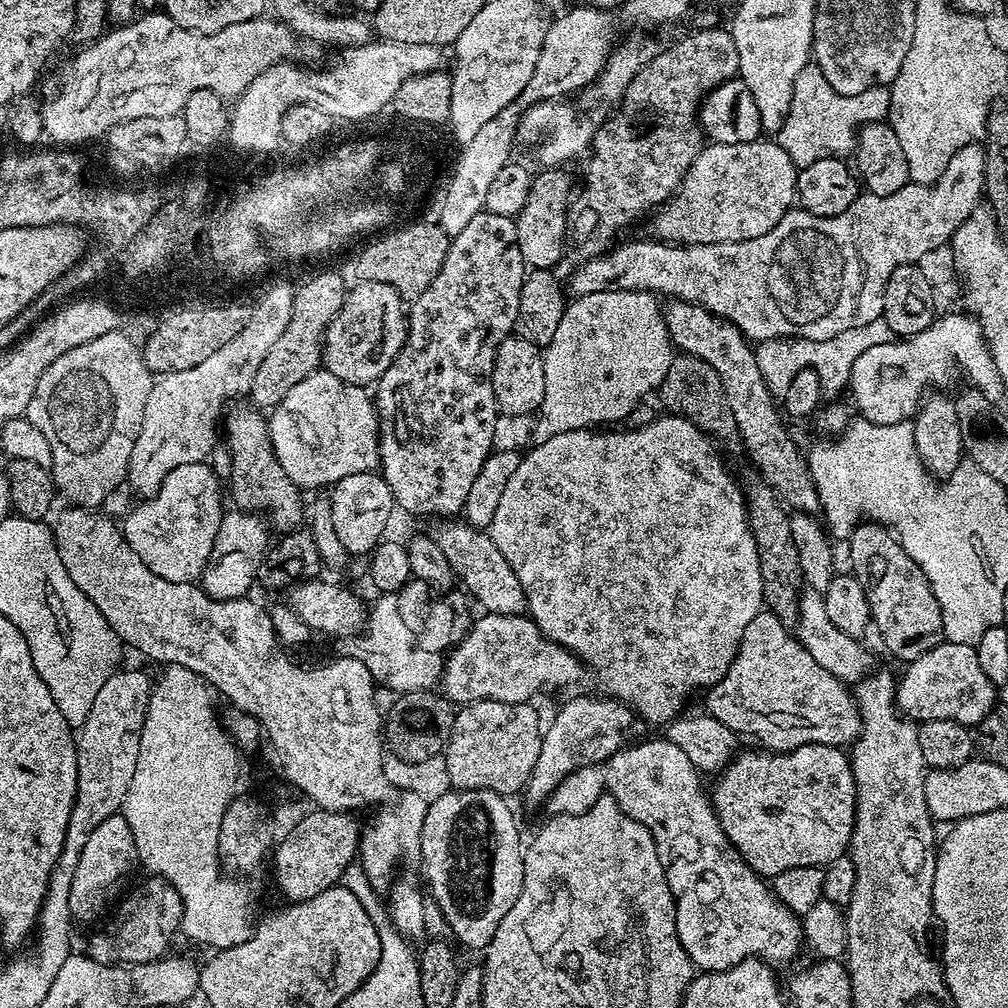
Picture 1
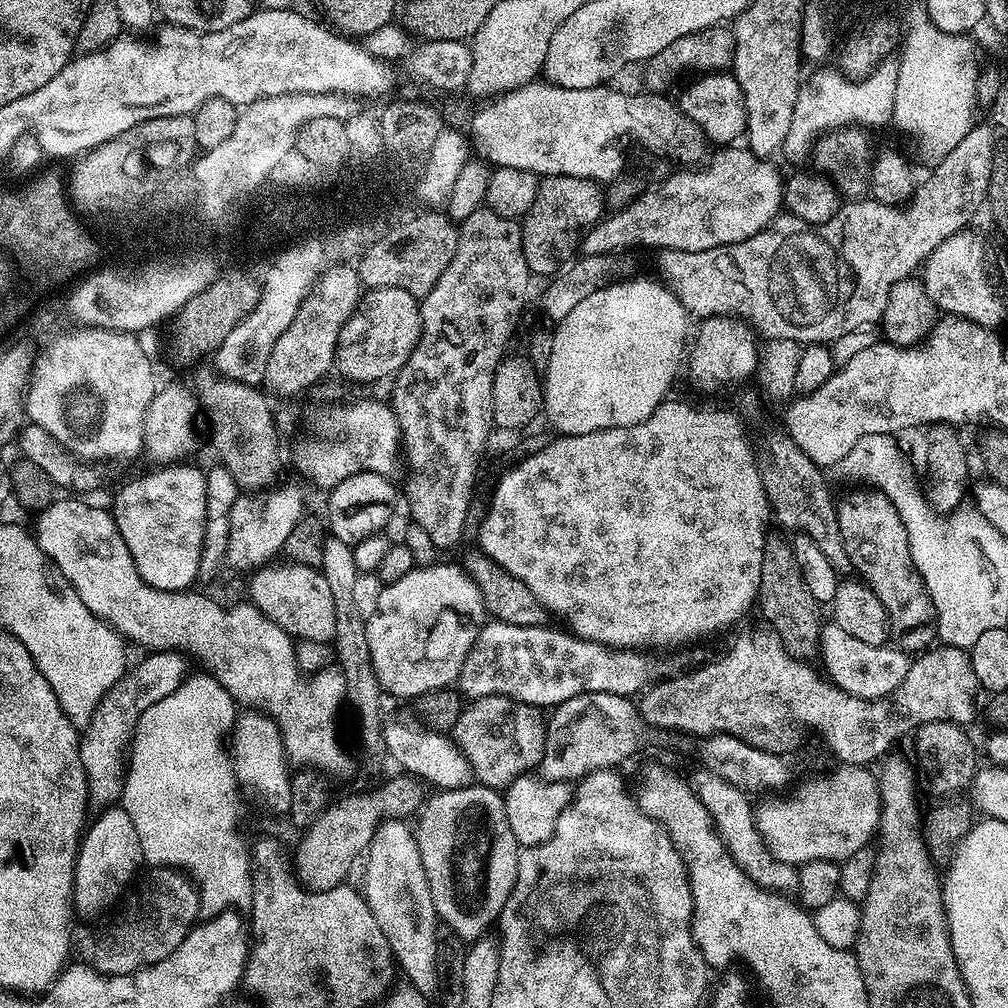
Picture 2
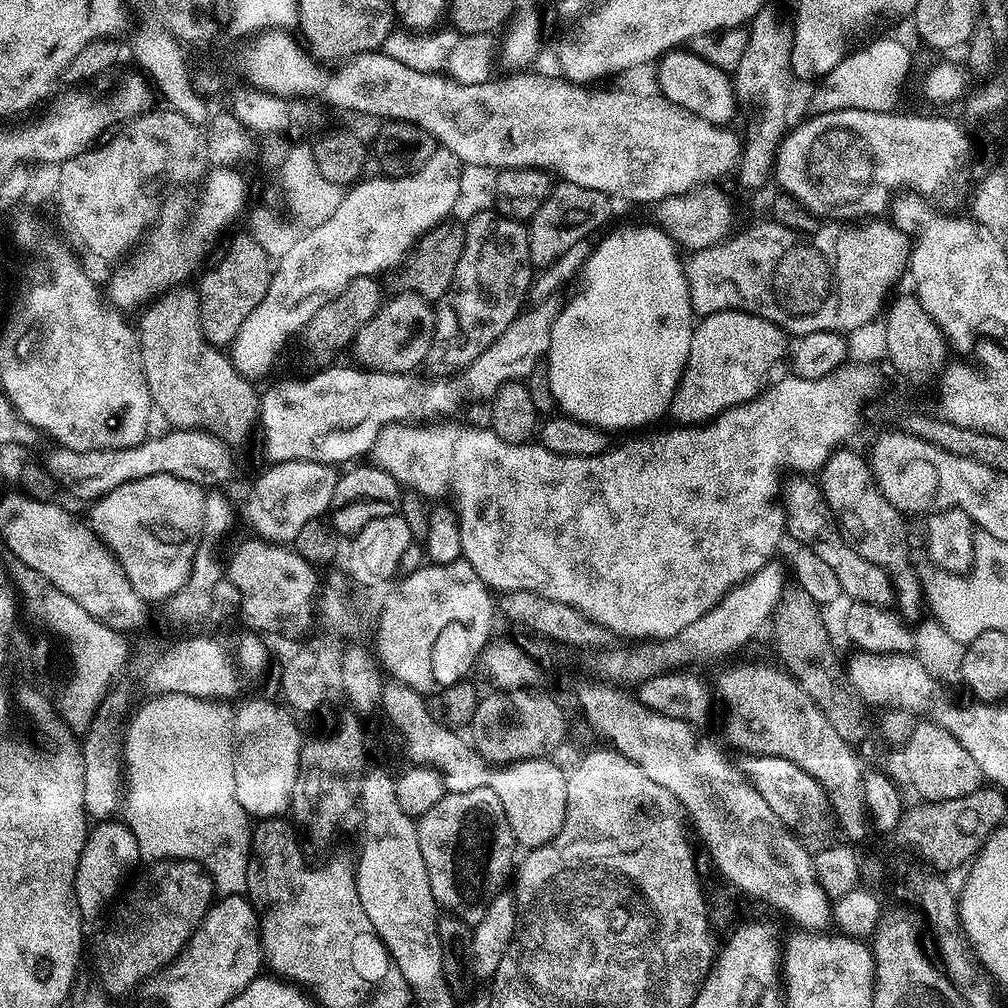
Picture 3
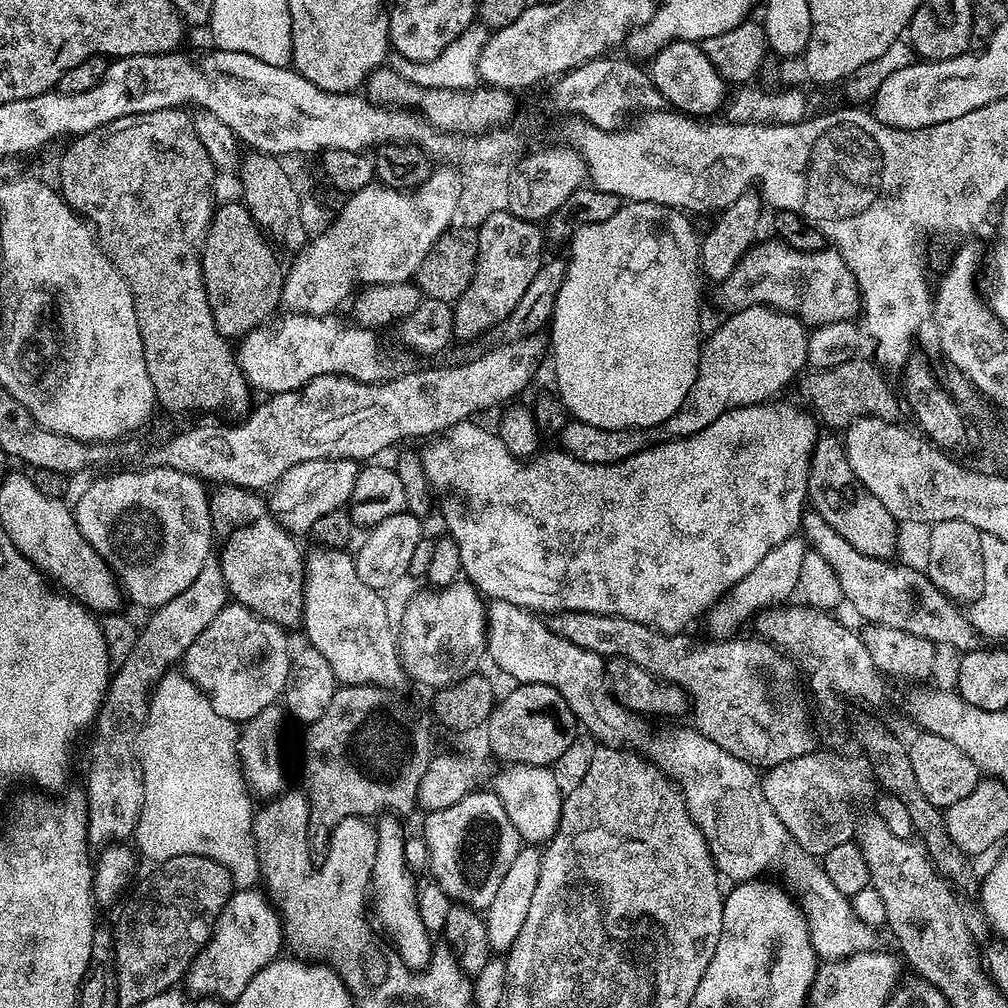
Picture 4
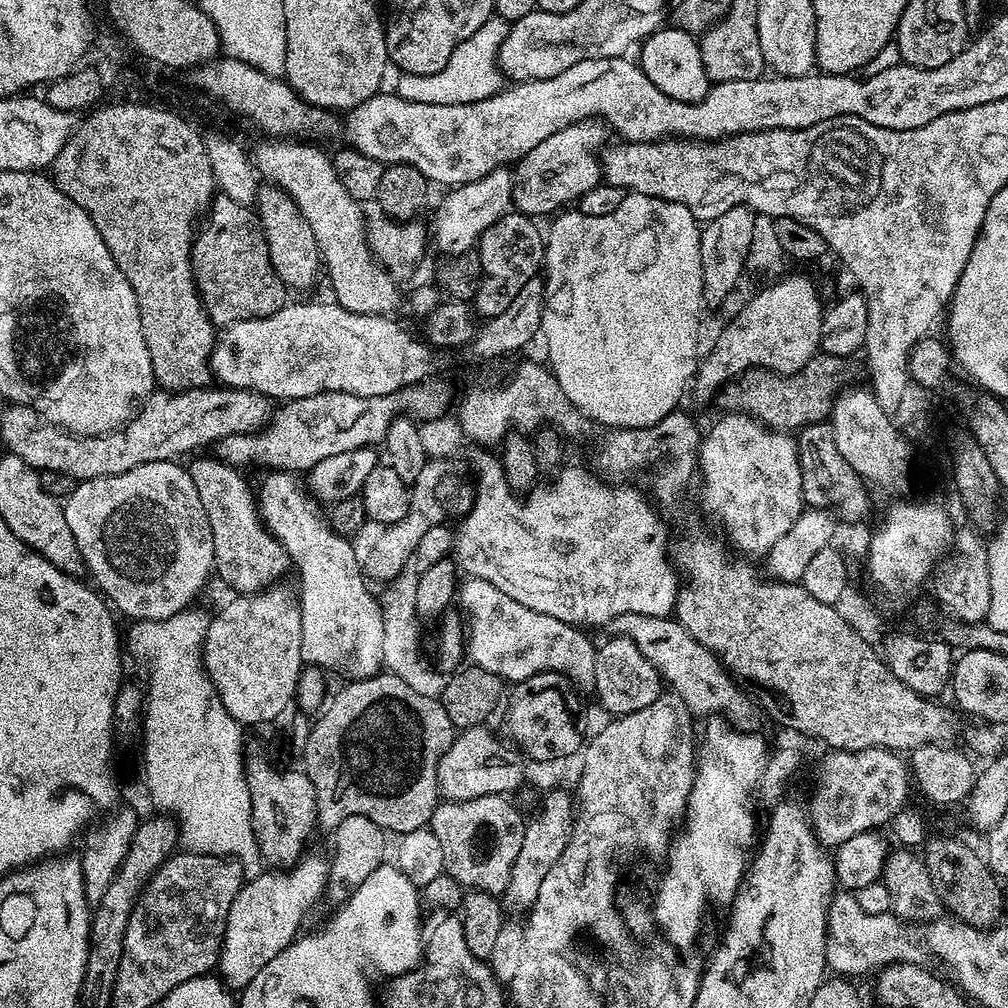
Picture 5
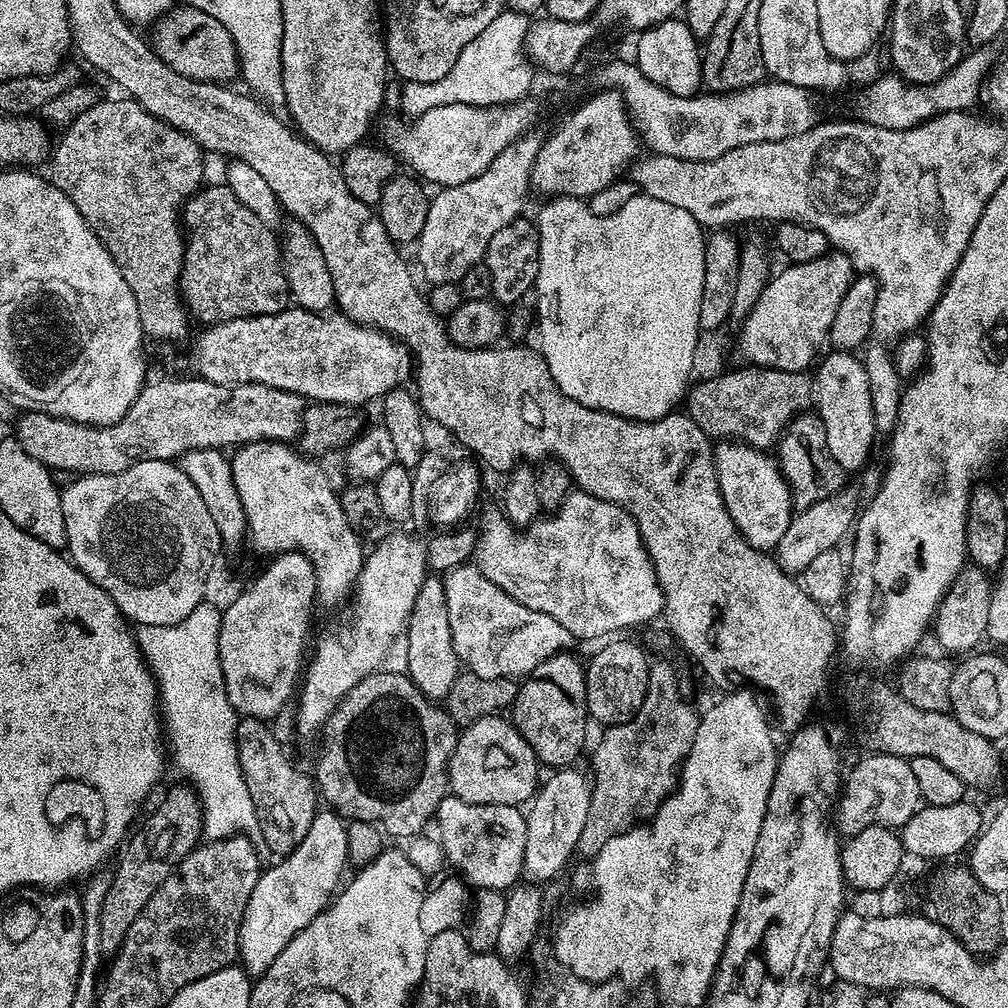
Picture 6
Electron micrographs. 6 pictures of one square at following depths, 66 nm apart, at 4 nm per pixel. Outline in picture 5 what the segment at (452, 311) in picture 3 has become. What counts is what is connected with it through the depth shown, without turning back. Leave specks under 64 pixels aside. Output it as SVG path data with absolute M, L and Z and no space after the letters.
M509 210L480 233L478 251L482 278L474 297L474 308L481 317L502 314L502 310L506 310L506 306L510 306L510 302L514 302L514 298L517 298L522 286L541 271L546 236L542 228L536 224L539 223L533 217Z

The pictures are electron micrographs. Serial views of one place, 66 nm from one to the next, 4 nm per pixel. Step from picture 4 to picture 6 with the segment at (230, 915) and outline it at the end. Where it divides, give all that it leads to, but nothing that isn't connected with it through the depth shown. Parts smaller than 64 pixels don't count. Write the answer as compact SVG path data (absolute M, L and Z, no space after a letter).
M317 827L306 838L302 838L300 845L281 859L284 860L281 864L276 864L273 868L265 867L254 886L254 894L250 894L250 902L246 906L240 923L240 951L238 953L239 963L249 977L263 976L265 970L274 962L274 958L278 958L278 954L282 954L282 950L286 950L290 941L306 926L310 926L312 919L323 908L332 903L341 887L340 875L343 874L344 867L349 867L350 864L347 847L332 848L331 834L326 829L319 828Z

